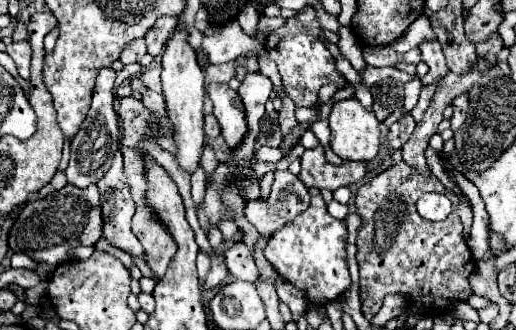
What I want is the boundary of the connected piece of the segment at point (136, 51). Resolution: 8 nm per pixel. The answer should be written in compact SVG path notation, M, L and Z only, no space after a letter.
M135 40L131 44L127 44L125 52L121 54L121 62L123 64L131 64L131 62L139 62L143 56L147 54L147 48L145 48L145 40Z

